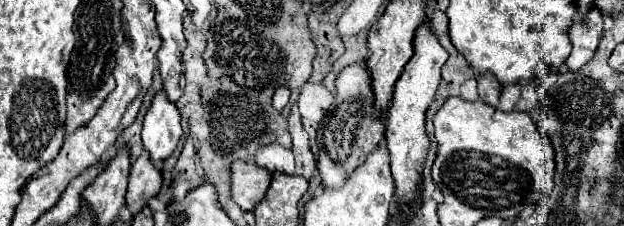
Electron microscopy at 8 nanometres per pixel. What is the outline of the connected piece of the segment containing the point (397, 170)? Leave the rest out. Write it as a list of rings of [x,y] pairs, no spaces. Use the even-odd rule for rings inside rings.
[[[427,18],[415,32],[413,38],[413,50],[415,54],[405,64],[403,74],[399,76],[391,100],[391,108],[387,112],[387,148],[391,154],[391,174],[395,180],[395,196],[397,202],[415,204],[417,208],[421,204],[421,172],[423,162],[429,150],[429,138],[425,134],[425,110],[435,98],[435,90],[441,80],[441,66],[447,62],[449,54],[439,44],[437,36],[431,34],[431,20]]]

